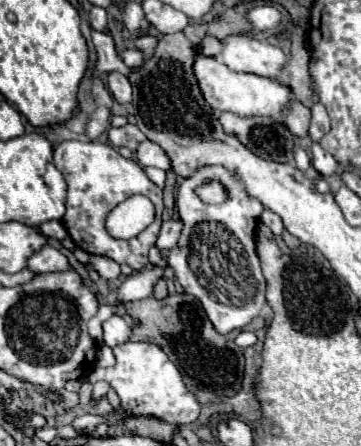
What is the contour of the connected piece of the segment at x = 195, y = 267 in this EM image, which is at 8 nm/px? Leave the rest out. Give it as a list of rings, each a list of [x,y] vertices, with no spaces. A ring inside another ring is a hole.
[[[220,165],[200,167],[194,175],[186,177],[178,187],[176,205],[180,219],[184,221],[184,229],[178,245],[168,251],[168,267],[172,267],[184,291],[202,303],[208,319],[218,333],[226,335],[248,325],[260,315],[262,307],[266,305],[266,279],[262,275],[260,257],[254,243],[258,217],[264,211],[264,205],[258,199],[250,197],[244,189],[244,183]],[[204,179],[220,179],[228,187],[230,199],[220,207],[202,203],[194,189]]]

